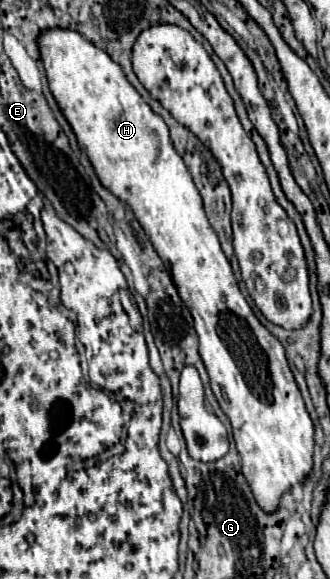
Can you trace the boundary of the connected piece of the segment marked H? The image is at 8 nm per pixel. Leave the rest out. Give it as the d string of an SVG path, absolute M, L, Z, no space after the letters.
M46 31L46 35L40 35L38 41L42 45L40 51L50 91L62 115L74 129L80 149L86 151L100 183L132 207L156 253L172 271L178 295L194 317L194 329L200 339L200 357L206 365L212 391L232 423L236 449L242 459L242 475L246 477L258 505L264 511L274 511L282 493L294 483L302 483L310 473L314 449L314 425L288 367L282 343L258 321L238 289L230 261L222 251L216 231L208 223L202 197L188 167L172 145L164 119L150 109L150 105L138 95L138 91L124 77L122 69L108 55L76 31Z

